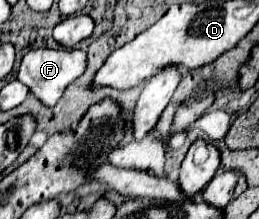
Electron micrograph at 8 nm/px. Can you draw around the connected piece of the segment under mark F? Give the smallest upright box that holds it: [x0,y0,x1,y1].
[17,48,87,106]

